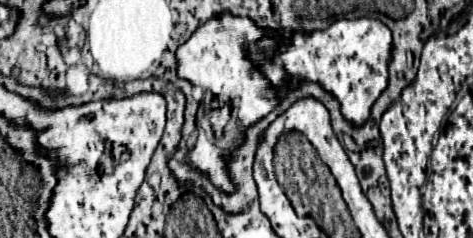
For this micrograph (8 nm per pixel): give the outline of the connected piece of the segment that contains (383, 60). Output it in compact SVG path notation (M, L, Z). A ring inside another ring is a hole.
M361 17L361 19L353 19L353 21L343 19L343 21L333 23L325 31L313 31L309 35L303 35L303 39L299 37L293 43L283 43L279 59L285 65L289 77L301 75L309 81L323 85L327 91L331 91L339 99L343 117L355 125L363 125L371 115L373 101L387 87L387 55L391 55L391 31L389 31L389 27L385 27L377 19Z

